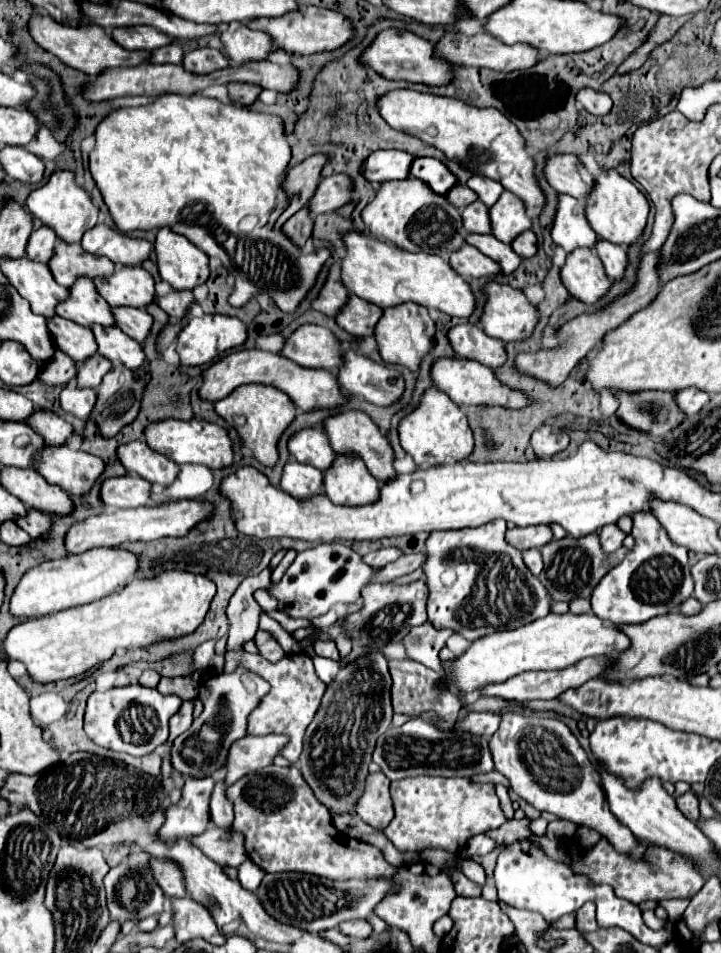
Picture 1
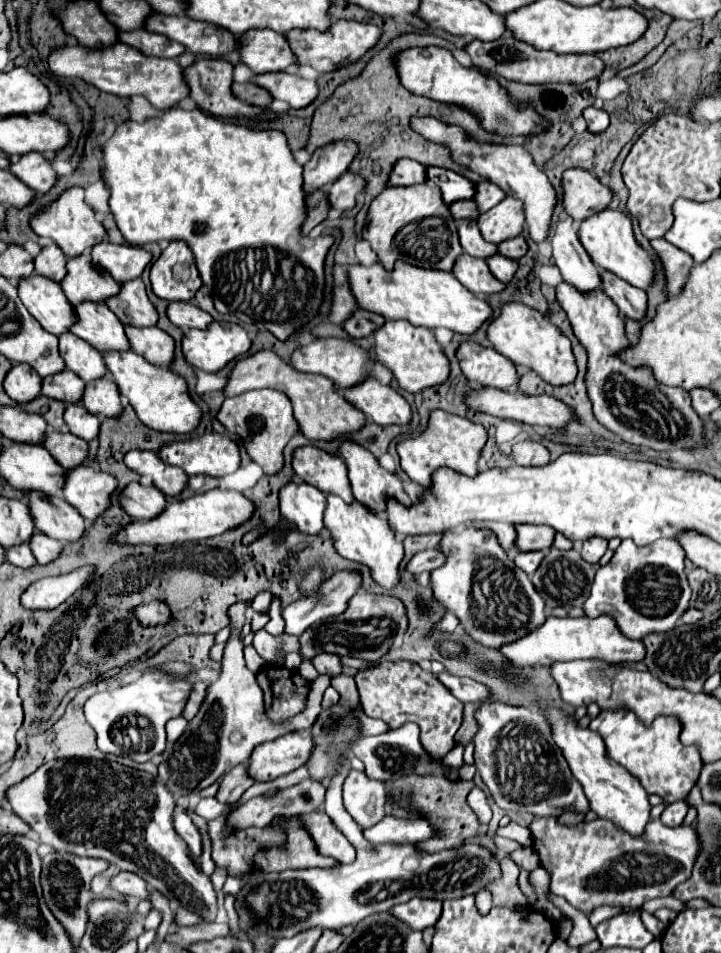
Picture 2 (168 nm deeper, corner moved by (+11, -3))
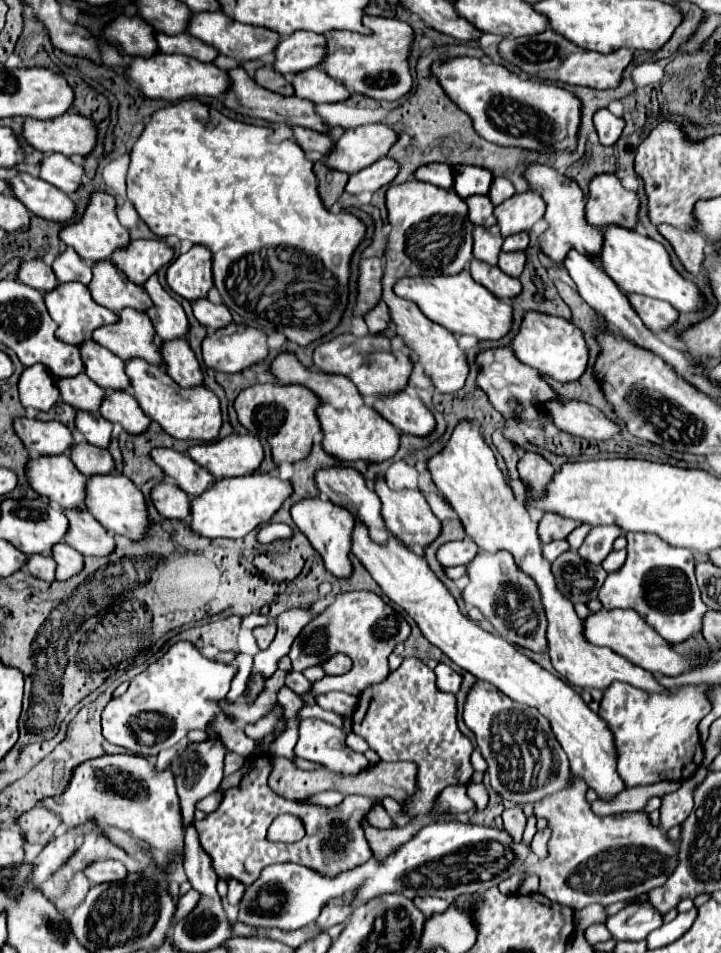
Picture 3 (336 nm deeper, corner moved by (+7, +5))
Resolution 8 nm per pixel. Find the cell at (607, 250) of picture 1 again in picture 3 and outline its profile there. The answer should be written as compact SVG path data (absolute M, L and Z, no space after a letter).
M628 295L628 299L636 309L638 317L644 321L644 325L654 333L666 331L678 321L678 311L672 309L672 305L668 305L666 301L652 299L646 295Z

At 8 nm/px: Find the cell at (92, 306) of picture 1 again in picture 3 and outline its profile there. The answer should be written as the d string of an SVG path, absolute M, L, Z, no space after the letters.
M124 309L120 313L120 321L114 325L104 325L94 331L92 339L102 347L110 349L122 361L130 361L132 357L140 357L148 363L164 367L164 359L160 357L162 341L156 337L152 321L146 313Z

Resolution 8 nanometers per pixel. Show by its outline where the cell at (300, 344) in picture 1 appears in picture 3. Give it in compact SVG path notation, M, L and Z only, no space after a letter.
M350 333L318 345L314 351L314 365L324 373L348 377L364 397L388 397L388 395L394 395L396 391L404 391L408 385L410 373L414 369L414 363L408 355L400 353L396 357L392 353L390 337L386 335L356 337Z

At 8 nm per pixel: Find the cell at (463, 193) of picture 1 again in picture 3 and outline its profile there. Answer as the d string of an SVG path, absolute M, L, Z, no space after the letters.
M476 195L476 197L468 197L466 199L468 205L468 215L470 221L474 225L482 225L482 227L492 227L496 225L496 217L494 217L494 205L486 195Z

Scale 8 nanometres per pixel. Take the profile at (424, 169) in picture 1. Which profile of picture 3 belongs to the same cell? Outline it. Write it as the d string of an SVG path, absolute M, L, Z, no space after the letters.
M456 165L456 183L454 183L454 191L466 199L472 195L488 195L490 185L492 185L492 173L488 173L488 169L480 169L480 167L468 167L468 165Z

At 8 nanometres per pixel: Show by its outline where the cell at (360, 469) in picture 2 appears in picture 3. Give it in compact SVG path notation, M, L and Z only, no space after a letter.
M376 479L374 481L374 489L376 495L382 501L382 515L384 521L388 525L388 531L408 549L412 549L414 545L418 545L422 551L442 533L442 523L436 519L436 515L432 513L430 505L426 503L424 495L418 491L392 491L384 479Z

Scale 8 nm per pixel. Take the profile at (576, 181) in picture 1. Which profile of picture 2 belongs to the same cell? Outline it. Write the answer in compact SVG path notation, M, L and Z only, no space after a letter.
M572 167L562 173L562 201L566 213L574 221L584 221L586 217L606 209L610 199L612 191L588 171Z

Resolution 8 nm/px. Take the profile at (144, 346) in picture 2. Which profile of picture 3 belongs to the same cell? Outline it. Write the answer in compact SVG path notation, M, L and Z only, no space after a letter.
M184 339L166 341L162 345L162 357L166 363L168 375L180 385L180 387L200 387L202 383L202 369L200 363L190 349L190 345Z

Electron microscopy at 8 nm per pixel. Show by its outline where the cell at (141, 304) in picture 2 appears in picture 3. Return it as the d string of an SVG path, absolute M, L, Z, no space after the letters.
M150 277L144 285L148 295L154 301L154 307L148 309L148 317L154 323L156 333L162 337L162 341L174 341L174 339L186 339L190 331L188 317L182 309L182 305L160 285L158 277Z

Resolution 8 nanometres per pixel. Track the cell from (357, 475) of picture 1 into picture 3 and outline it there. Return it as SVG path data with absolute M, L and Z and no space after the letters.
M356 521L354 527L352 553L362 561L362 565L382 587L382 591L416 621L420 633L434 647L438 647L458 667L472 673L476 679L484 679L496 685L512 701L538 709L538 713L550 721L558 743L570 759L572 773L582 777L590 789L594 789L602 799L612 799L624 789L624 781L616 773L616 749L612 743L612 733L608 731L604 721L596 713L592 713L582 697L560 677L530 661L504 637L486 633L478 623L462 615L456 599L430 571L424 557L418 557L414 551L400 545L400 541L396 541L396 537L392 535L386 545L374 543L368 537L368 529L364 529L360 521Z

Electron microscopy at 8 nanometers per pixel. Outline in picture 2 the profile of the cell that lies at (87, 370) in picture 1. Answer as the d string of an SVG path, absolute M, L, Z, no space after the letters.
M100 377L100 381L88 383L88 389L84 389L84 399L80 403L90 413L102 413L106 417L116 417L122 411L116 383L108 377Z

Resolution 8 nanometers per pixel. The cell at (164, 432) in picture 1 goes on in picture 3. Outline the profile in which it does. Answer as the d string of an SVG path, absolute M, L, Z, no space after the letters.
M230 435L220 441L196 445L188 455L208 469L216 479L242 477L258 471L264 459L264 447L254 435Z

